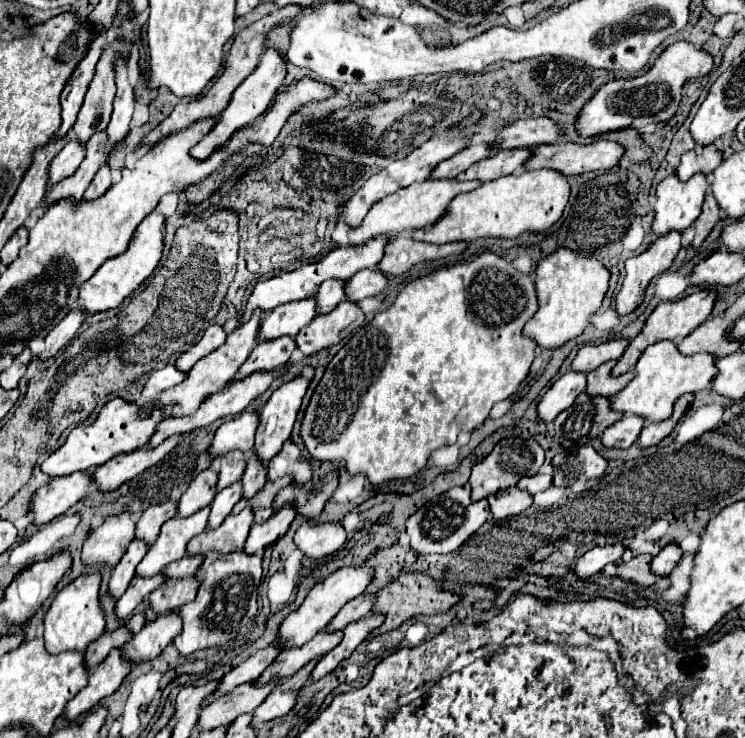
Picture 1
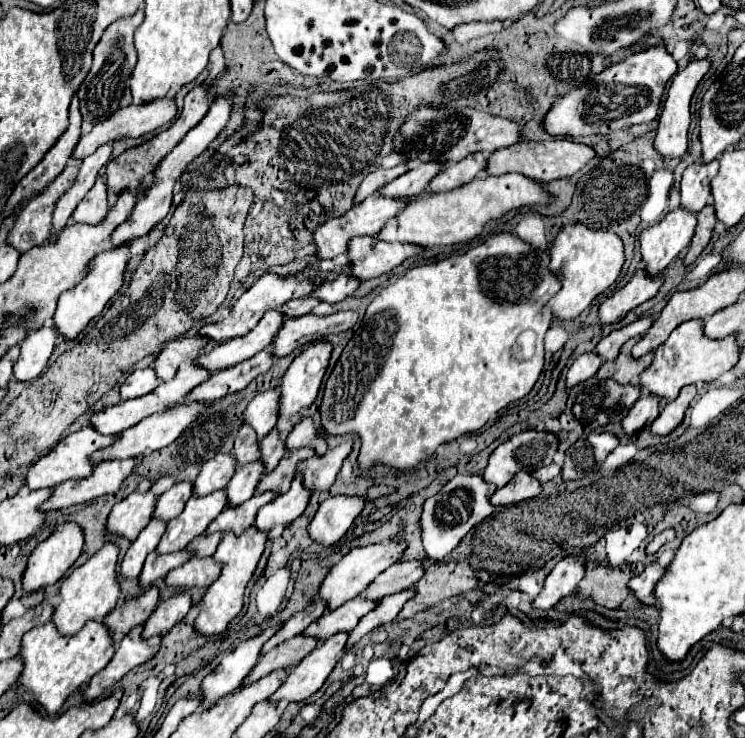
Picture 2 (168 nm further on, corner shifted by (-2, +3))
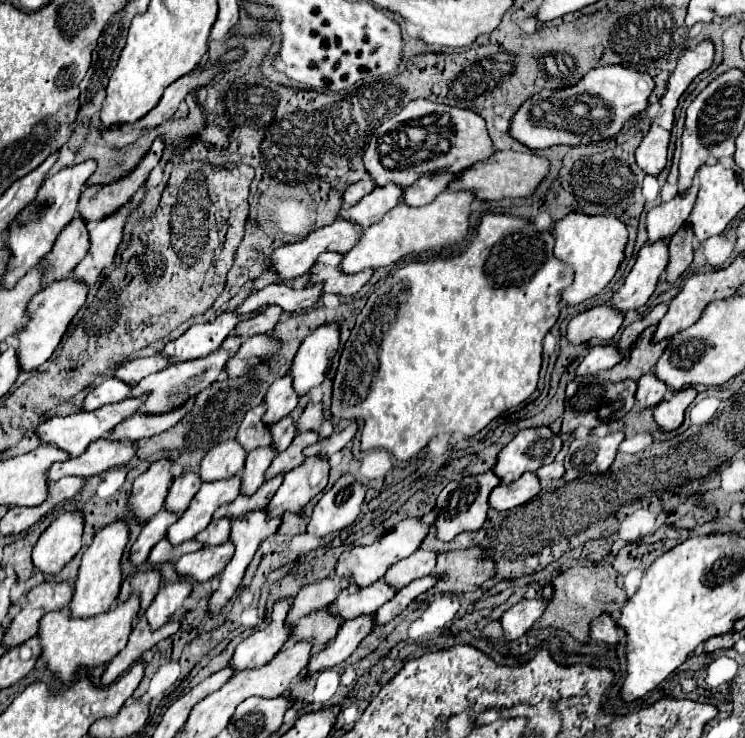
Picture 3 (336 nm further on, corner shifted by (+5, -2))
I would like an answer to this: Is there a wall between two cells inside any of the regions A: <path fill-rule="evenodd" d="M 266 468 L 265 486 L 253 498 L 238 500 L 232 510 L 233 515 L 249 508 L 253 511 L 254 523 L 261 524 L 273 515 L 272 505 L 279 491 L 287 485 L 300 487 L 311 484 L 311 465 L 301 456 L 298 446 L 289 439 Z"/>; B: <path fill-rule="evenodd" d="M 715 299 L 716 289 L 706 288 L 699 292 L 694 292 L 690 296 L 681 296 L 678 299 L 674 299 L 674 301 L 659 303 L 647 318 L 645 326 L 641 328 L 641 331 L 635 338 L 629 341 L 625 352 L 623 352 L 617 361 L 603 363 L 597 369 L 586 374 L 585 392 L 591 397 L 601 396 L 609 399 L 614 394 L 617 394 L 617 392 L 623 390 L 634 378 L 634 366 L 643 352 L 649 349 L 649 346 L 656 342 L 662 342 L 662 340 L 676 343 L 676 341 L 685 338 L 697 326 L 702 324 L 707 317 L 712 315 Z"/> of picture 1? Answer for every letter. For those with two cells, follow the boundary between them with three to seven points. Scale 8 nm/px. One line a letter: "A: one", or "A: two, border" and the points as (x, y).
A: two, border (266, 481), (288, 474), (291, 477), (292, 484)
B: two, border (616, 361), (610, 370), (613, 376), (623, 373), (631, 366), (633, 367)

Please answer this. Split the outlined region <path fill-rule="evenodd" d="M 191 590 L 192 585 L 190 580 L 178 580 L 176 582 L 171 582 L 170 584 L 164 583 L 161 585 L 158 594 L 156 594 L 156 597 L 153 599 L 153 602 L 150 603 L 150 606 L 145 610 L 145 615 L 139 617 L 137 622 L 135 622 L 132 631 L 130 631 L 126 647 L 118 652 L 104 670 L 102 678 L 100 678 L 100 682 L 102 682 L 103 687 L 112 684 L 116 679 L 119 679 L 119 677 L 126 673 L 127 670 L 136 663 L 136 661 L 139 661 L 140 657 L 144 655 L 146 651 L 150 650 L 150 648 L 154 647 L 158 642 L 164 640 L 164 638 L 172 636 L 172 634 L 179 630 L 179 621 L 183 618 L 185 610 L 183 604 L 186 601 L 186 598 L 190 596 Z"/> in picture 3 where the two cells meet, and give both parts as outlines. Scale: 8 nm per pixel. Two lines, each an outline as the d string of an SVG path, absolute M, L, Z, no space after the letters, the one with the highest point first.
M178 580L161 585L153 602L145 610L149 627L156 630L167 622L180 621L184 616L183 604L190 596L191 590L190 580Z
M145 615L139 617L132 631L130 631L126 647L118 652L104 670L102 678L100 678L102 686L106 687L112 684L112 682L115 682L116 679L119 679L136 661L139 661L140 657L146 651L164 640L164 638L172 636L172 634L179 630L179 627L179 621L171 621L156 630L152 630L148 625Z

